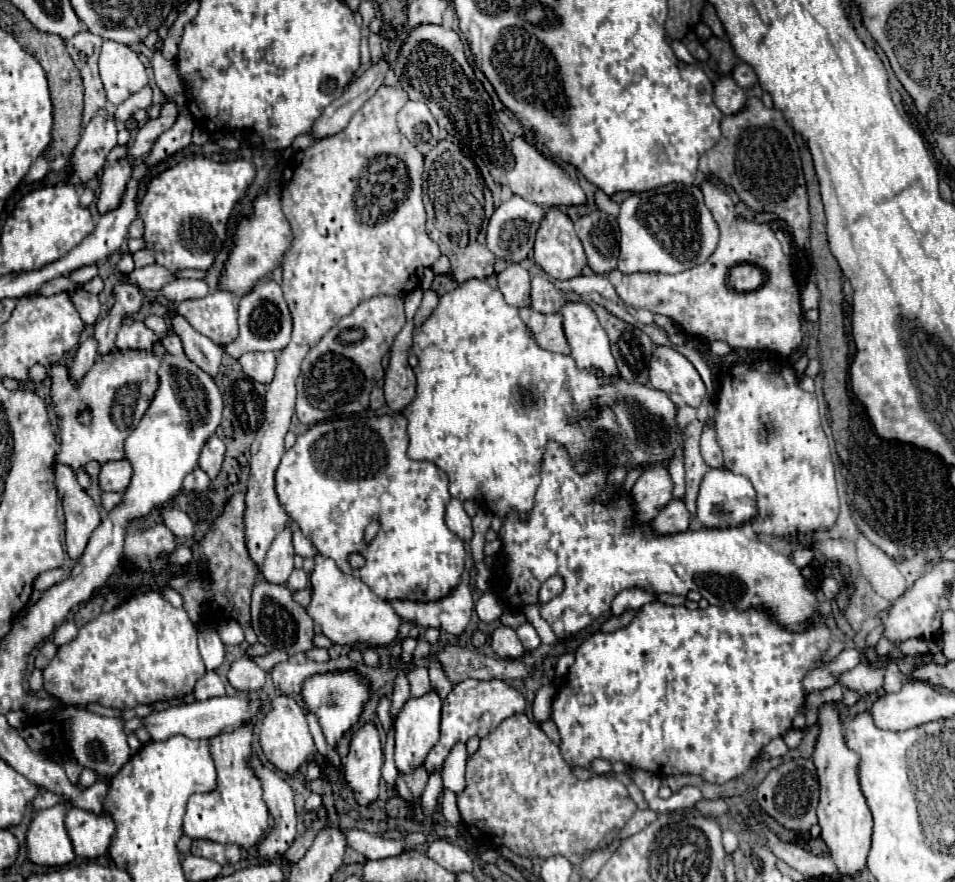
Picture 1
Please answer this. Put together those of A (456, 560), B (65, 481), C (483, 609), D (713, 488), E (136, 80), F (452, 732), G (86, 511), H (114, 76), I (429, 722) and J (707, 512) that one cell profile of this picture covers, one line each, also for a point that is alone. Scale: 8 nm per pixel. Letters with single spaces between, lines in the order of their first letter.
A
B G
C
D J
E H
F
I

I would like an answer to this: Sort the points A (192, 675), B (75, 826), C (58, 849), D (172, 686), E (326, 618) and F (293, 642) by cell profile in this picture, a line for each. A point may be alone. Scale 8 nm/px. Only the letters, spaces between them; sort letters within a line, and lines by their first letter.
A D
B
C
E
F

